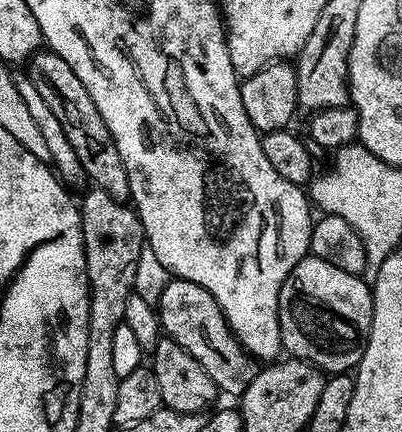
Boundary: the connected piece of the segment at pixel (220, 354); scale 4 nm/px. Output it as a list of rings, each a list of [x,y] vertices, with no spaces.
[[[169,279],[166,290],[158,305],[160,327],[167,339],[178,342],[210,374],[221,393],[229,392],[232,398],[239,398],[254,382],[258,371],[257,361],[236,340],[232,327],[226,322],[224,311],[218,302],[202,286],[189,280]]]

